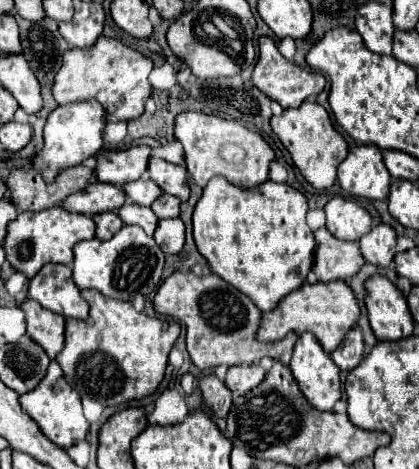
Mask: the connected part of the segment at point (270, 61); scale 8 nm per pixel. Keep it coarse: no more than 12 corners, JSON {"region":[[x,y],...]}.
{"region":[[259,37],[253,83],[283,109],[319,95],[325,77]]}

